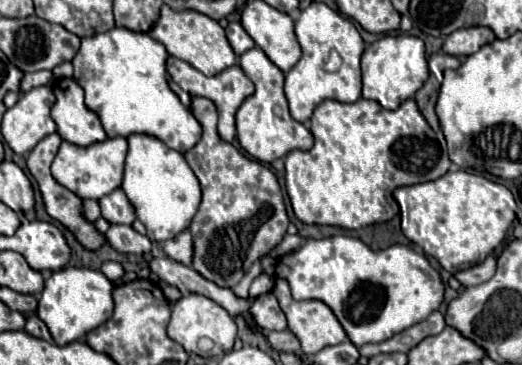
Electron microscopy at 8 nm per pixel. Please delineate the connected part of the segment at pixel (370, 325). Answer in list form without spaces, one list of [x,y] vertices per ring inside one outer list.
[[[349,236],[325,240],[305,238],[295,254],[277,260],[275,274],[289,282],[295,300],[315,298],[325,302],[357,348],[369,342],[383,342],[425,320],[443,300],[439,272],[423,254],[403,244],[373,252],[361,240]]]

